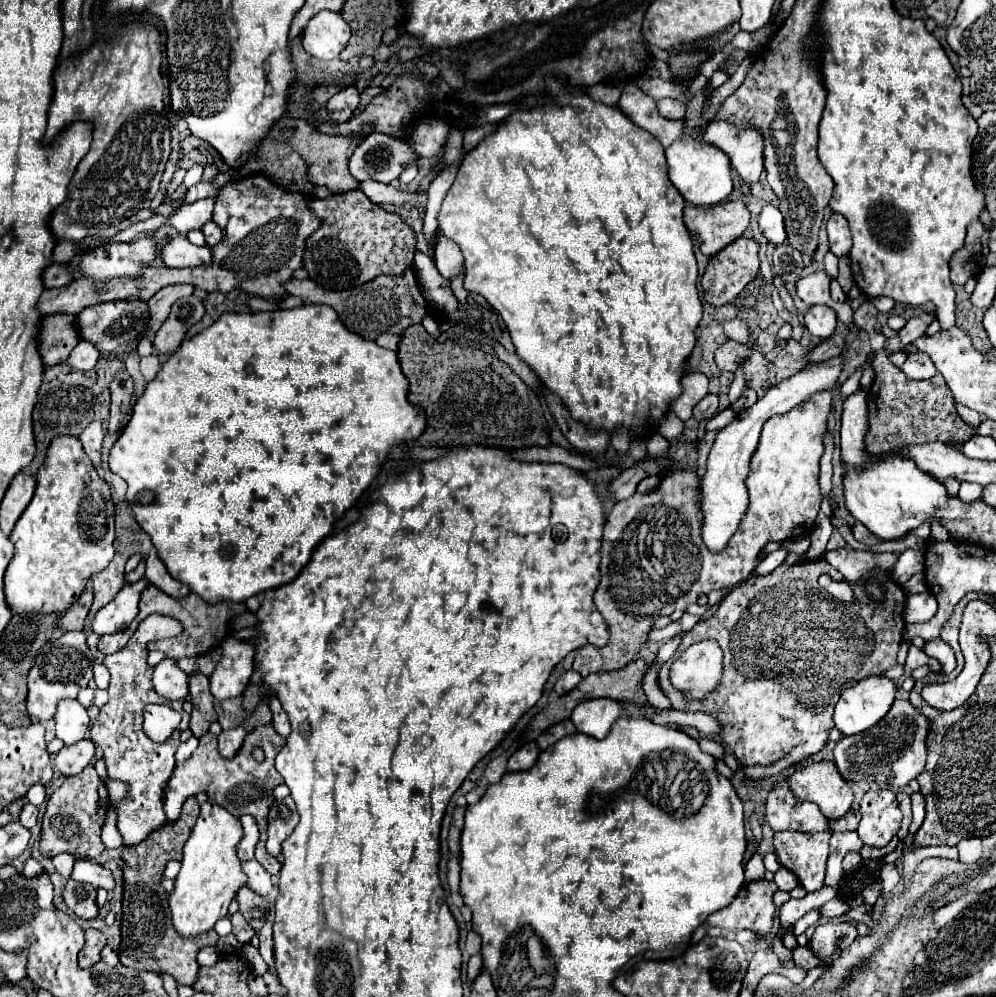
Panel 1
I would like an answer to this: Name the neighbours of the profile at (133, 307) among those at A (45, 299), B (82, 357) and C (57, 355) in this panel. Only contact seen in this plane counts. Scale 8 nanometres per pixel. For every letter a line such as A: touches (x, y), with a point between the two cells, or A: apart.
A: touches (86, 307)
B: touches (93, 344)
C: touches (75, 329)

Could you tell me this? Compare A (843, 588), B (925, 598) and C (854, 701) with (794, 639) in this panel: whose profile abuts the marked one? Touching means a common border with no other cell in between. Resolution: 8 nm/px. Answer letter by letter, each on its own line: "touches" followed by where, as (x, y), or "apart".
A: touches (831, 595)
B: touches (903, 609)
C: touches (852, 686)

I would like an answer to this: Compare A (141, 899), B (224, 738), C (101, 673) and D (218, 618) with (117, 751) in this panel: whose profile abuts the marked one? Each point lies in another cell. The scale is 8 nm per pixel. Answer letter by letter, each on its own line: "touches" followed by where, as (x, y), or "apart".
A: touches (146, 836)
B: apart
C: touches (109, 674)
D: touches (165, 637)

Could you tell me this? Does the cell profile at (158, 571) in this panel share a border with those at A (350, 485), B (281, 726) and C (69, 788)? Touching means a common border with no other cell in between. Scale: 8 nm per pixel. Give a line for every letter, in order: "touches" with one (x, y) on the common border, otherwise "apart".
A: touches (169, 572)
B: apart
C: apart

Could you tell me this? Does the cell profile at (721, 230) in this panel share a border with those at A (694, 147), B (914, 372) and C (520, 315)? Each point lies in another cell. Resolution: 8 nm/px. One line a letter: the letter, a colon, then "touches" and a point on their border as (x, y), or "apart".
A: touches (708, 206)
B: apart
C: touches (684, 222)

